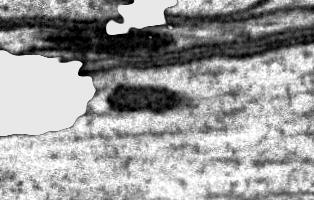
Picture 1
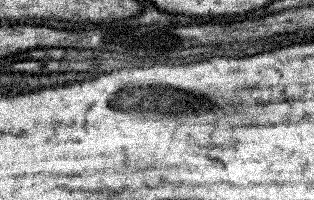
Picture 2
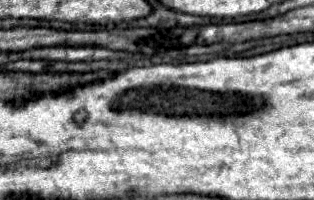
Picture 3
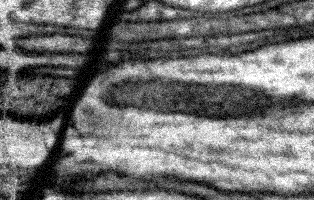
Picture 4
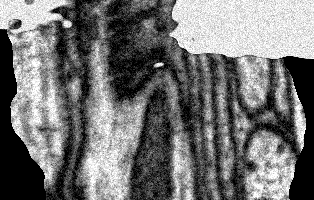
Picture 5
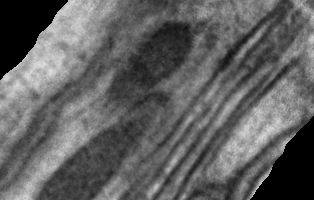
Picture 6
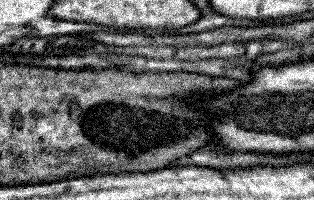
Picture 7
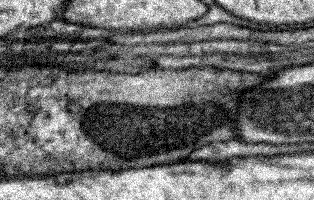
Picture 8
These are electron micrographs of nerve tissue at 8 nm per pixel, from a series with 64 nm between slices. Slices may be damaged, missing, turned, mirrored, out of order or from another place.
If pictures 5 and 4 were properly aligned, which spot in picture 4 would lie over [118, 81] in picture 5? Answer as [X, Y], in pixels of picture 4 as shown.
[125, 133]

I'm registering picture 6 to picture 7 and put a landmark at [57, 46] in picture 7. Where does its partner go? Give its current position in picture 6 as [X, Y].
[263, 55]

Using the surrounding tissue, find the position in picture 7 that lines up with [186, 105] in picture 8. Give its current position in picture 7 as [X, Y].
[181, 109]

